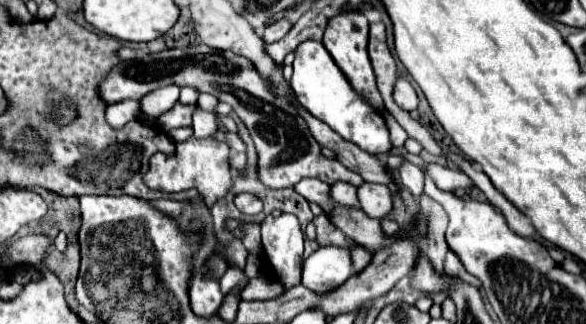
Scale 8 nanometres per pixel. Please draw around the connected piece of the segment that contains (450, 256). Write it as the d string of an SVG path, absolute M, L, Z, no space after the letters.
M448 252L446 254L446 260L444 260L444 274L452 274L454 278L460 278L464 280L466 284L472 284L472 286L480 286L478 284L478 278L474 278L472 274L468 274L462 266L462 262L458 262L458 256L454 252Z

